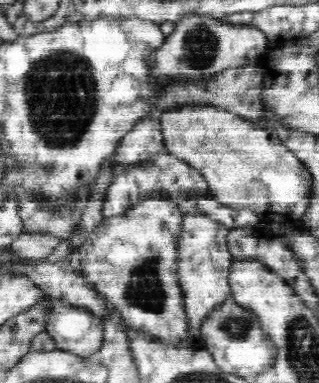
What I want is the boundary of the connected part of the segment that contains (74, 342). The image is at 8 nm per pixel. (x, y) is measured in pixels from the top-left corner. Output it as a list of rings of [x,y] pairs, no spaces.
[[[62,302],[55,308],[48,316],[46,332],[54,338],[57,349],[68,349],[80,356],[96,353],[103,342],[103,319]]]

